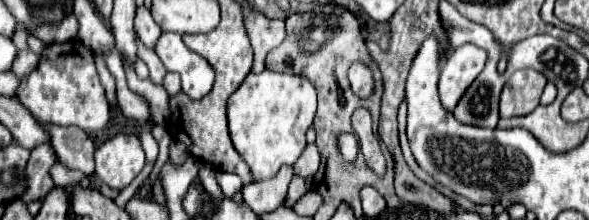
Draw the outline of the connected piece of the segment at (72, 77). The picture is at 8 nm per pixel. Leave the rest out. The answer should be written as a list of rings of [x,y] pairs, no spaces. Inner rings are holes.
[[[79,40],[45,44],[35,70],[21,78],[17,94],[23,106],[45,124],[77,126],[83,132],[93,134],[109,122],[109,102],[95,70],[95,54]]]

